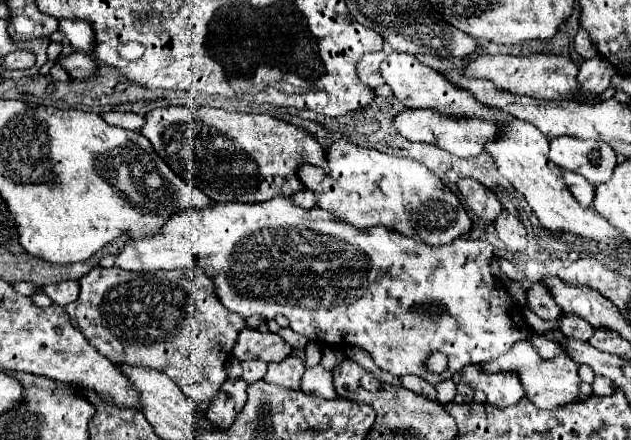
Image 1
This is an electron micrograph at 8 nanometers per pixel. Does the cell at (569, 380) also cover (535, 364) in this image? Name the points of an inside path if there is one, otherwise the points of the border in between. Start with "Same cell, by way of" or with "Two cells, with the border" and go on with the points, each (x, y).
Same cell, by way of (548, 379)

